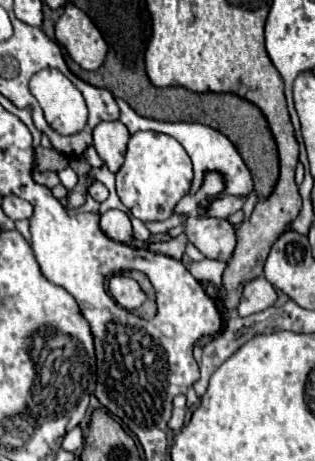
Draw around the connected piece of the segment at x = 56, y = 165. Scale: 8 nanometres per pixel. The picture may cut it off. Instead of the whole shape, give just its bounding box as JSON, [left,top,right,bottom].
[35,148,69,172]

